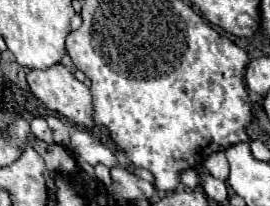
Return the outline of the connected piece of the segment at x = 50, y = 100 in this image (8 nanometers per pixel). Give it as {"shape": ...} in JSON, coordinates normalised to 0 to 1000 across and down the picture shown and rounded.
{"shape":[[[204,311],[174,340],[100,340],[115,447],[181,524],[293,612],[344,612],[344,505],[330,427],[256,330]]]}

